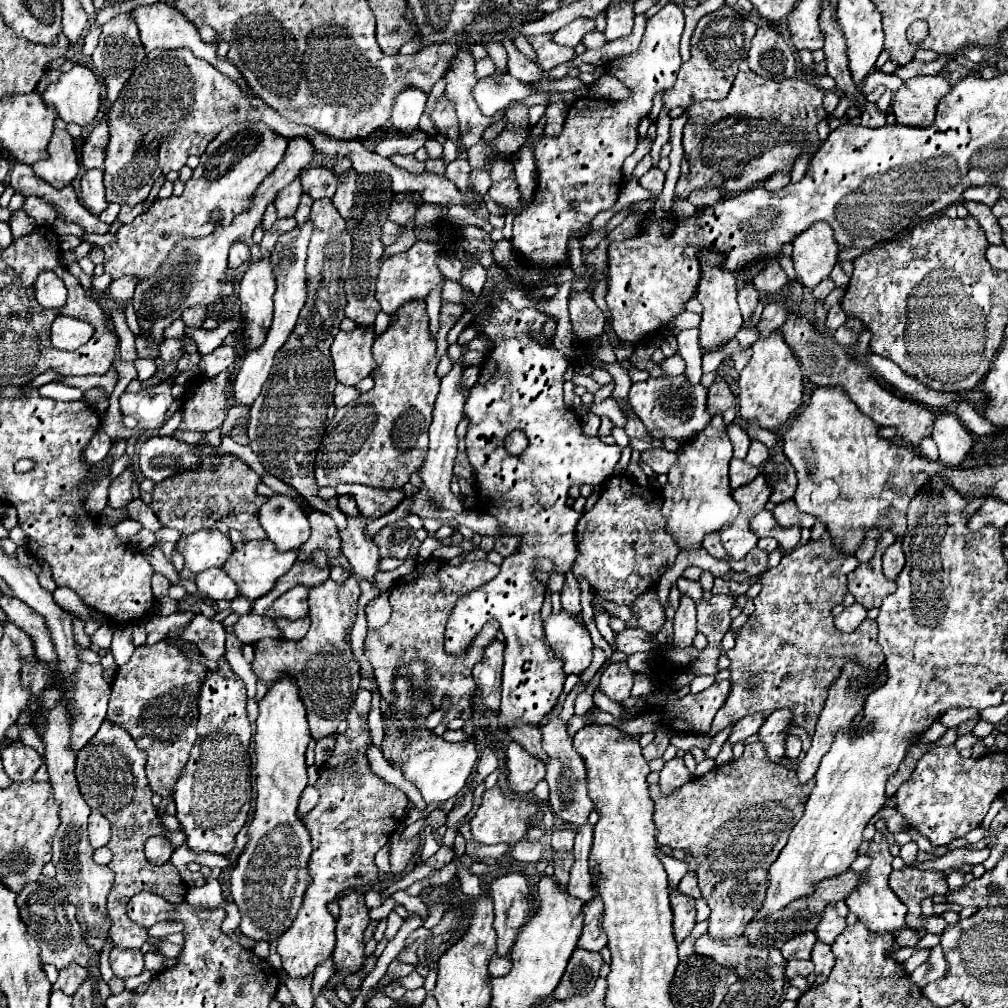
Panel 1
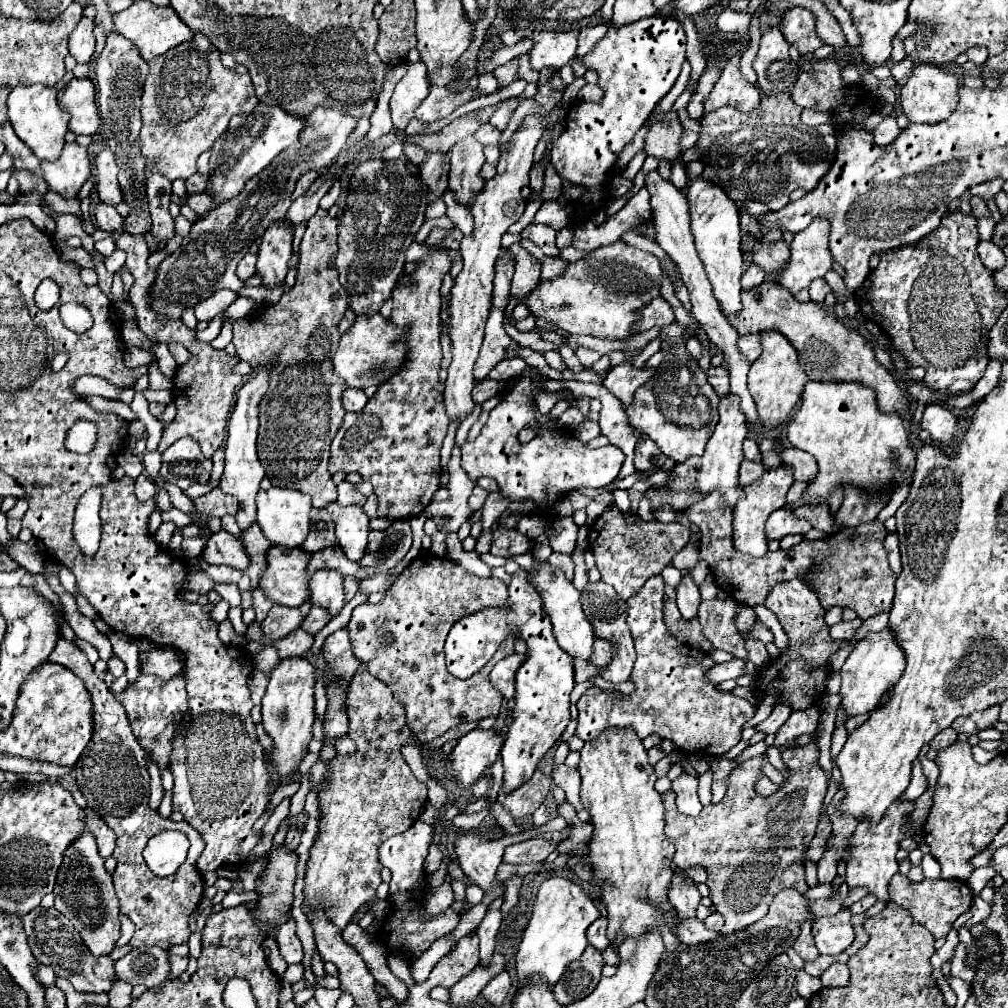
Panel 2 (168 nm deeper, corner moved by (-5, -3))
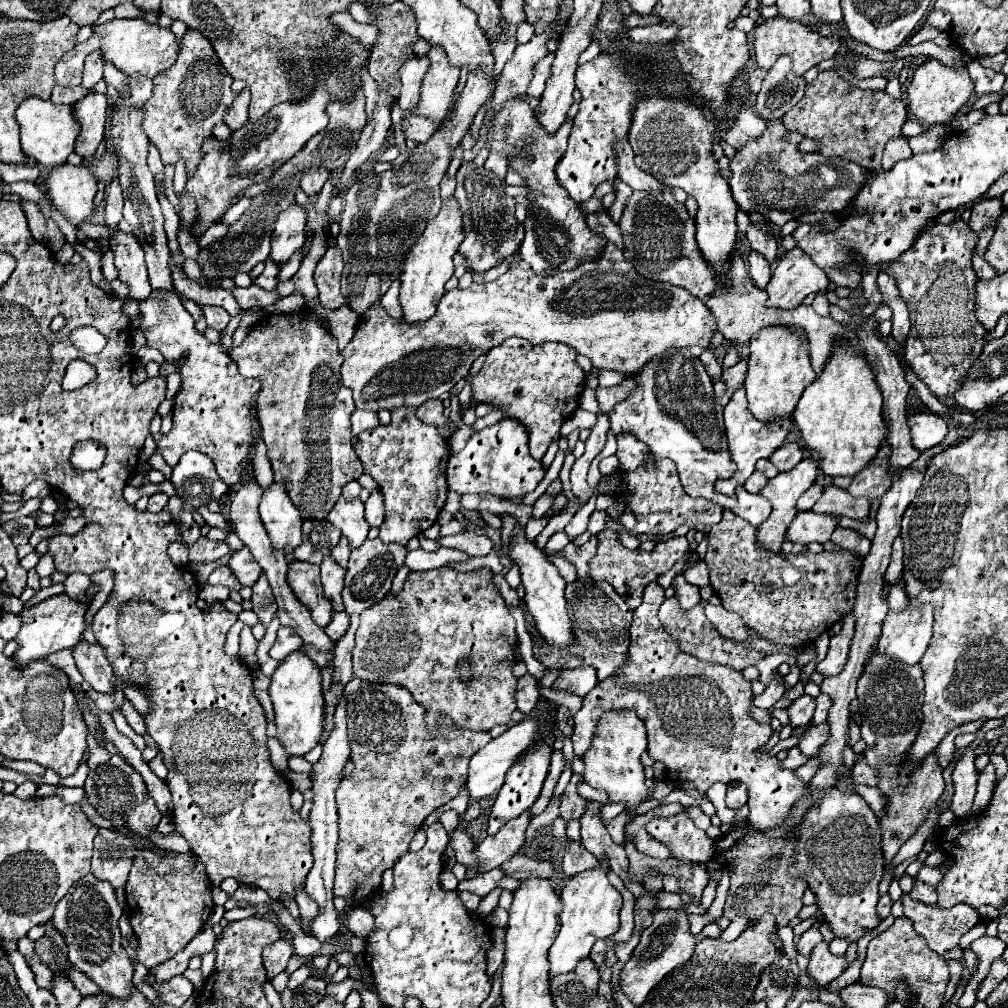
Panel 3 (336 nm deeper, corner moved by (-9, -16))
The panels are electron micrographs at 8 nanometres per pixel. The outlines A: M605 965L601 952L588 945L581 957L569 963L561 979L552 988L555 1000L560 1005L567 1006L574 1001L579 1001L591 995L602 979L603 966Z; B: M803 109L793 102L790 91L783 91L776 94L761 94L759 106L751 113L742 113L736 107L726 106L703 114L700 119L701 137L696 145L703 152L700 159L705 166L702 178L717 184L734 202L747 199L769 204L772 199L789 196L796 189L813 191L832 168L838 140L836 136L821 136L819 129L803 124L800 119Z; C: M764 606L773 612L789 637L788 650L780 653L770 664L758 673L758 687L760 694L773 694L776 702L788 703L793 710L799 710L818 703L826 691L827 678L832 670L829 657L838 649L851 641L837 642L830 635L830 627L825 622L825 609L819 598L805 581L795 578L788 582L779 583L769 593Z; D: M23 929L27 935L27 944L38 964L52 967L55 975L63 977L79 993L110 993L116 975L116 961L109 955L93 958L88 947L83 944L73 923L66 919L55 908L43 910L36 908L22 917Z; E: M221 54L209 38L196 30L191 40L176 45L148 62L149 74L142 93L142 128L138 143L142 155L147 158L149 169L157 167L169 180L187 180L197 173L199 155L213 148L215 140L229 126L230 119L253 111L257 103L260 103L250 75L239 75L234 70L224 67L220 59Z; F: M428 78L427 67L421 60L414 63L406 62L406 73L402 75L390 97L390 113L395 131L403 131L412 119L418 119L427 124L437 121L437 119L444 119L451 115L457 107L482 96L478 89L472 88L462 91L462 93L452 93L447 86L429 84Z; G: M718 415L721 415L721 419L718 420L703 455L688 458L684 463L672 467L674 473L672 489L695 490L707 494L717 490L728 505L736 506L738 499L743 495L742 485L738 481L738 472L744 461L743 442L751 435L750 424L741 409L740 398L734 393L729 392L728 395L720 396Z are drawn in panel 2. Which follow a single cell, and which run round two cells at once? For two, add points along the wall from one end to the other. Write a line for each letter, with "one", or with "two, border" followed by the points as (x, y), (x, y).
A: one
B: one
C: one
D: one
E: one
F: two, border (430, 84), (427, 93), (413, 111), (414, 118)
G: one

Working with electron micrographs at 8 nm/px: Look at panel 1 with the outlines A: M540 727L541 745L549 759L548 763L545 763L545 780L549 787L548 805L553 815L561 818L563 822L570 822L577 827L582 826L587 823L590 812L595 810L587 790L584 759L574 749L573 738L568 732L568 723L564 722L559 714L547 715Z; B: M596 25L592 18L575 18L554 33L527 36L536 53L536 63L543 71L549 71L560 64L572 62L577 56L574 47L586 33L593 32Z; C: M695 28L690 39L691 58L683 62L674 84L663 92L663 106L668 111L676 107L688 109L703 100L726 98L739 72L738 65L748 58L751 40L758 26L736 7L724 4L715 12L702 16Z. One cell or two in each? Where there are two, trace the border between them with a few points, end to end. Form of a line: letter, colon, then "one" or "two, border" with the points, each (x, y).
A: one
B: two, border (553, 33), (552, 38), (557, 43), (573, 47)
C: one

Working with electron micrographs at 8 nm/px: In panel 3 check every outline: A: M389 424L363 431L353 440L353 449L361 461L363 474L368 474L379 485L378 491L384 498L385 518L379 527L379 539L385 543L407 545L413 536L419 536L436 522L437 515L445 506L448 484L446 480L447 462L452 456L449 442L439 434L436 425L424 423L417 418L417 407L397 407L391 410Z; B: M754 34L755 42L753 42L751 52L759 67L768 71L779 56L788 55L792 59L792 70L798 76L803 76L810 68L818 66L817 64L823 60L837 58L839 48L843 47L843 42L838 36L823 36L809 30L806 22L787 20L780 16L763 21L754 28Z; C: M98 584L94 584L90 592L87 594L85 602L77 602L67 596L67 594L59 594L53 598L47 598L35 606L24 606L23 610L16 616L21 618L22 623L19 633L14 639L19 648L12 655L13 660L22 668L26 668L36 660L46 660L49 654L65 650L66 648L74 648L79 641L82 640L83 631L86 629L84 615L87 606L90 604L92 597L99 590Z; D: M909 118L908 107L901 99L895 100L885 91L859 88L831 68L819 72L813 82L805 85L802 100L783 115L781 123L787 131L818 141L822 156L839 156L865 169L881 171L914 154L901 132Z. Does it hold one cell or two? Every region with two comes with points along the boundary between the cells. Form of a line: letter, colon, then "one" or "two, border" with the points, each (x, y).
A: one
B: one
C: one
D: two, border (901, 136), (896, 135), (884, 146), (881, 154), (882, 168)

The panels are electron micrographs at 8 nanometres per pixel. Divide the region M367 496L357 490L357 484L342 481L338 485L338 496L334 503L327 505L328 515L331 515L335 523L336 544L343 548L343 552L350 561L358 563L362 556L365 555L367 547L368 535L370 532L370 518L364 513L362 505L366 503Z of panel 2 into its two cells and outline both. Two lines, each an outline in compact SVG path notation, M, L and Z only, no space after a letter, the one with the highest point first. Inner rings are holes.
M342 481L338 485L337 503L342 506L359 505L366 503L367 496L363 495L357 490L357 484L349 483L349 481Z
M334 501L326 508L328 515L331 515L335 523L336 544L343 548L343 552L350 561L358 563L365 555L370 518L359 505L342 506Z

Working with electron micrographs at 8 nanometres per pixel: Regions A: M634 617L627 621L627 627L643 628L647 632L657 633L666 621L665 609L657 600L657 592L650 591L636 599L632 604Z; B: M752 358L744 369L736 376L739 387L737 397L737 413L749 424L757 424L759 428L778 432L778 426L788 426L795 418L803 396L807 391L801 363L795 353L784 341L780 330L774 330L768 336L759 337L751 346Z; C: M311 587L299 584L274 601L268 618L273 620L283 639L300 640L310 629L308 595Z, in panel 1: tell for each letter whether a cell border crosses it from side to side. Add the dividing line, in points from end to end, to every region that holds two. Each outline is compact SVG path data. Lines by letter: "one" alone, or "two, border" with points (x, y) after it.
A: one
B: one
C: two, border (308, 616), (292, 620), (281, 616), (273, 621)

